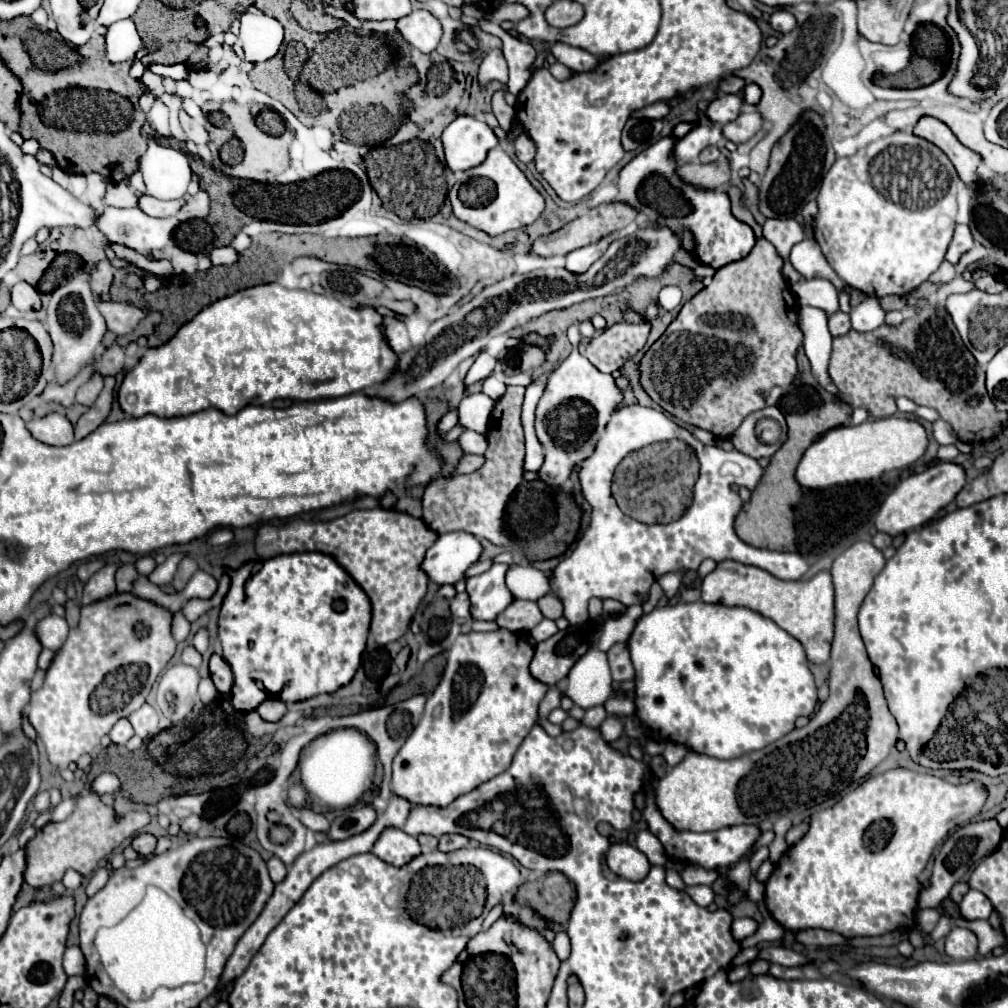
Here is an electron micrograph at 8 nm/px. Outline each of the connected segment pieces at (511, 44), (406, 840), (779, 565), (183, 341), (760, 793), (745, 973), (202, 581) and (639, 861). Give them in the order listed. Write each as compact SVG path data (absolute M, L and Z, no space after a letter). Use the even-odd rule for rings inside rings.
M480 19L478 21L478 27L484 29L486 33L492 33L492 35L496 35L496 37L502 39L502 43L504 43L504 49L502 51L504 51L504 57L506 57L508 69L510 69L510 79L508 79L506 85L508 85L510 93L518 95L526 87L528 79L532 77L530 67L534 65L532 61L536 61L536 49L530 43L526 43L526 41L522 41L522 39L506 33L494 21Z
M386 827L374 843L372 853L382 861L400 867L420 855L420 843L416 841L416 837L404 833L402 829Z
M642 405L620 407L614 411L612 419L608 421L604 439L596 445L596 451L588 463L580 467L580 483L586 501L592 505L592 519L590 527L584 535L576 541L570 557L564 557L558 567L552 571L552 593L564 605L564 617L574 625L580 627L586 621L588 601L592 597L598 599L616 599L626 607L638 603L644 593L648 593L650 585L668 571L676 569L698 569L704 559L724 561L732 559L744 565L754 565L766 569L774 577L782 581L796 581L808 571L808 563L798 553L788 551L770 551L770 549L756 549L742 539L738 539L734 531L734 519L742 509L742 499L738 493L730 489L732 483L740 483L740 487L748 487L754 491L764 475L764 467L740 453L740 451L724 451L716 445L700 443L690 431L670 421L662 411L648 409ZM682 439L686 441L696 455L702 459L700 463L700 477L694 487L694 501L686 509L686 513L672 521L668 527L666 539L666 525L652 525L636 523L636 519L624 515L610 493L610 479L616 463L628 455L628 451L636 451L636 447L646 447L648 443Z
M268 283L268 285L258 285L258 287L250 287L244 291L238 291L236 295L218 299L216 303L212 303L212 307L206 307L204 311L200 311L200 315L196 315L196 319L192 319L190 323L186 323L184 327L180 327L180 331L162 347L146 347L144 355L140 357L140 361L136 363L134 369L130 369L126 373L126 379L118 391L118 403L124 409L126 415L130 417L142 417L142 415L158 415L158 417L182 417L182 415L192 415L204 409L220 409L226 415L234 415L240 409L244 409L246 405L266 405L274 399L292 399L292 401L318 401L318 399L328 399L328 397L344 397L356 391L362 391L366 387L374 387L380 385L384 381L388 381L394 375L394 369L398 365L398 353L388 345L386 337L384 337L384 325L382 325L384 317L372 307L372 305L356 305L356 307L348 307L344 303L340 303L334 297L328 295L316 295L312 291L300 291L300 289L286 289L278 283Z
M860 541L848 547L848 551L840 553L832 565L832 579L836 589L836 635L832 641L832 657L830 657L830 695L818 707L818 711L810 717L808 725L802 729L794 729L776 743L752 751L728 761L702 755L696 751L688 751L682 763L672 767L656 785L656 803L662 815L676 827L686 831L716 831L730 825L758 825L766 819L776 821L772 815L786 813L802 813L818 803L824 803L832 797L842 795L852 785L864 781L870 771L882 763L890 749L896 747L898 741L898 723L892 717L880 679L874 675L874 665L866 653L864 641L858 631L858 609L872 589L876 575L884 569L886 559L880 549L876 549L870 541Z
M748 962L741 966L736 966L728 973L728 980L730 982L740 982L750 976L750 965L752 962Z
M198 569L192 575L192 579L188 581L188 585L184 587L182 595L184 595L184 599L192 599L192 597L210 599L216 593L216 589L218 589L218 581L212 575L208 575L206 571Z
M628 843L612 845L606 853L606 861L608 861L608 867L616 875L620 875L628 881L642 881L652 867L648 857Z

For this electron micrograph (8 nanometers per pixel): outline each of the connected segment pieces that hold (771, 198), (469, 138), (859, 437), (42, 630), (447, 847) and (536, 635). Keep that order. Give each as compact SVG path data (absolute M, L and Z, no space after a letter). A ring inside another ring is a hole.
M808 111L798 123L776 143L770 157L770 167L762 177L758 191L758 209L766 219L792 219L802 207L816 199L822 179L836 161L836 153L826 139L824 121L818 113Z
M464 115L456 117L456 119L446 127L444 133L442 133L442 137L444 137L446 163L448 163L448 167L450 167L452 171L468 171L468 169L480 165L480 163L486 159L488 151L498 145L498 139L496 139L494 131L492 131L484 121L474 119L474 117L464 117Z
M886 417L878 421L866 421L862 425L842 425L824 433L808 451L796 469L800 485L810 489L824 489L832 485L872 481L888 471L902 469L922 457L928 447L928 437L918 421Z
M48 615L36 625L36 633L38 633L42 645L52 651L58 651L64 645L68 631L70 631L70 627L68 627L66 619L58 617L58 615Z
M442 835L440 843L438 843L438 849L444 851L444 853L450 853L450 851L462 849L466 845L468 845L468 839L464 839L464 835Z
M544 618L534 629L530 631L531 636L539 643L558 632L555 621Z

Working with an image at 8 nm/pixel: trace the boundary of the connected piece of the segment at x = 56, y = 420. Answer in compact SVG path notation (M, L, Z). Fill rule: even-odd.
M52 413L42 419L30 419L26 423L26 429L30 435L46 445L70 445L74 443L74 429L66 415L62 413Z

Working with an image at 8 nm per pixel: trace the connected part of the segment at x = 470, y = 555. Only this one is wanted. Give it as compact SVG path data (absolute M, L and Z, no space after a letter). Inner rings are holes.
M452 531L438 537L422 563L424 571L438 585L456 585L466 577L468 567L482 555L480 541L466 531Z

